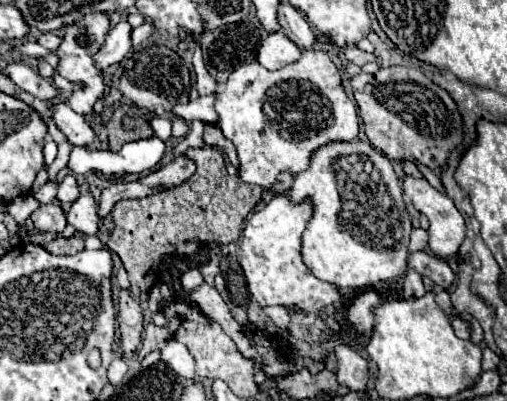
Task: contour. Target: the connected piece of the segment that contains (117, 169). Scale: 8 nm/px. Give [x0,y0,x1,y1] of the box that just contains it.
[67,137,165,175]

